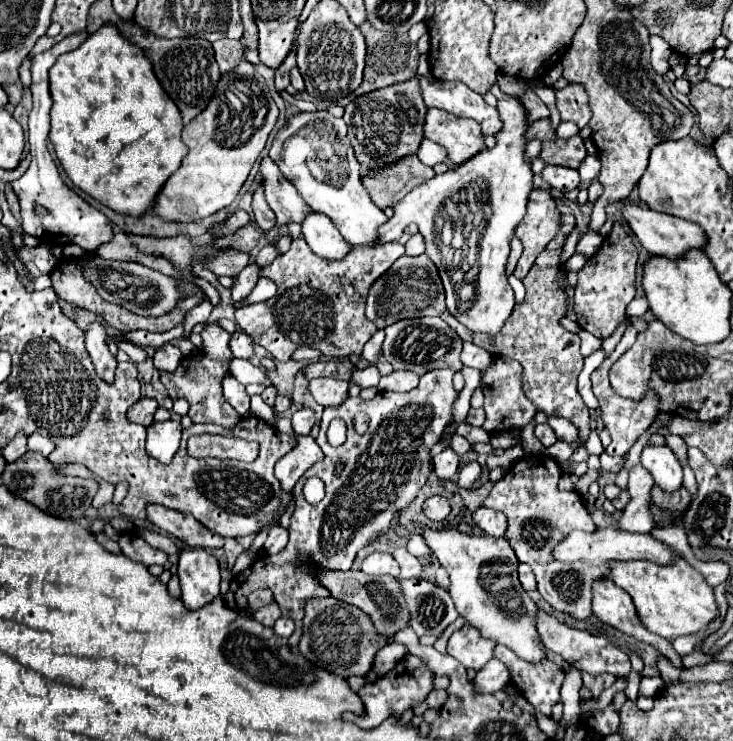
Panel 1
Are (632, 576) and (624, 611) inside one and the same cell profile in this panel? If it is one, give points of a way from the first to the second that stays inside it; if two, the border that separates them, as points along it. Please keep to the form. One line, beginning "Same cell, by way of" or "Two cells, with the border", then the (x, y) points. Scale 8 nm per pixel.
Two cells, with the border (610, 578), (615, 585), (627, 591), (631, 596), (642, 624), (651, 633), (672, 641)

